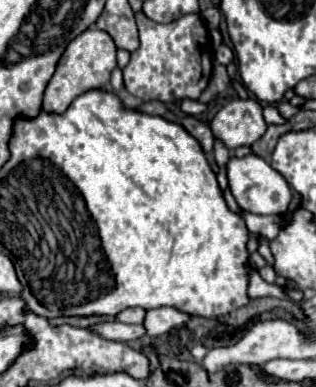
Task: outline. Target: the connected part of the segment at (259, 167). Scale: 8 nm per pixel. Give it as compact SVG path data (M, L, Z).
M253 153L245 155L243 159L231 157L227 163L227 177L229 177L231 193L237 199L241 209L255 213L255 215L283 215L283 213L287 213L293 191L291 191L289 183L283 179L283 175L277 173L265 159L253 155Z

